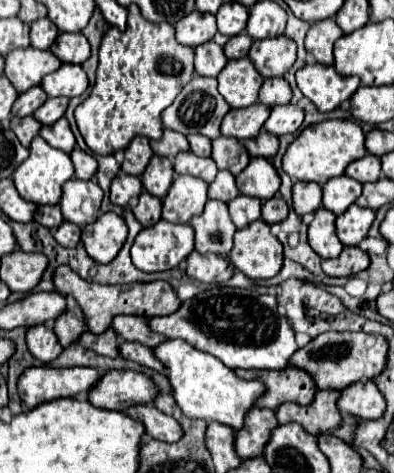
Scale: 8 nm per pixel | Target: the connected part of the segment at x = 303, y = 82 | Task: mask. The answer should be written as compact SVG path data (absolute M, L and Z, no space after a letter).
M306 64L296 70L296 82L304 96L308 96L320 112L330 112L348 100L360 80L354 76L340 76L334 66L324 64Z

